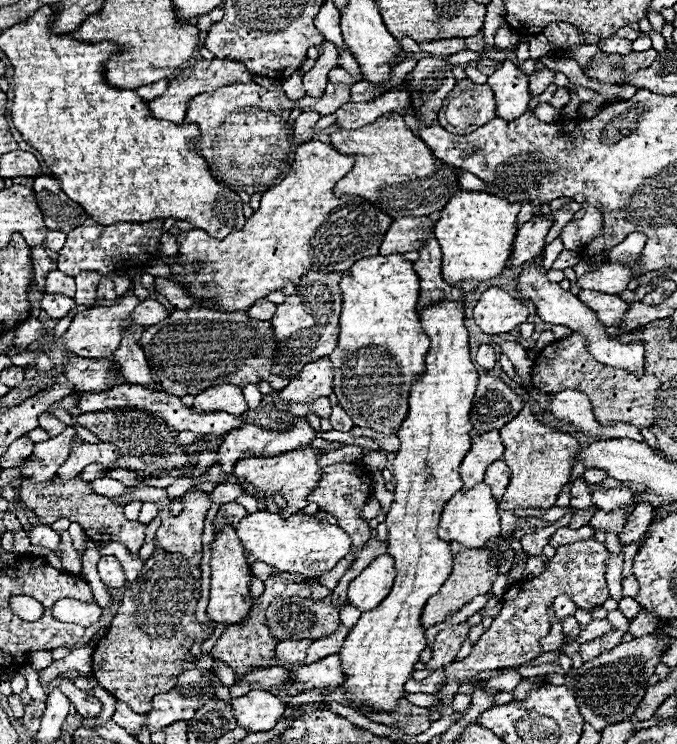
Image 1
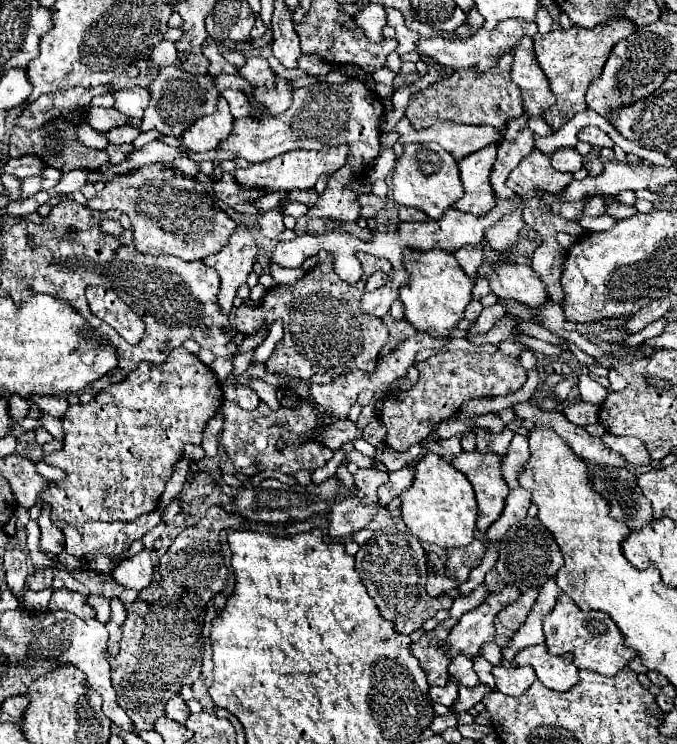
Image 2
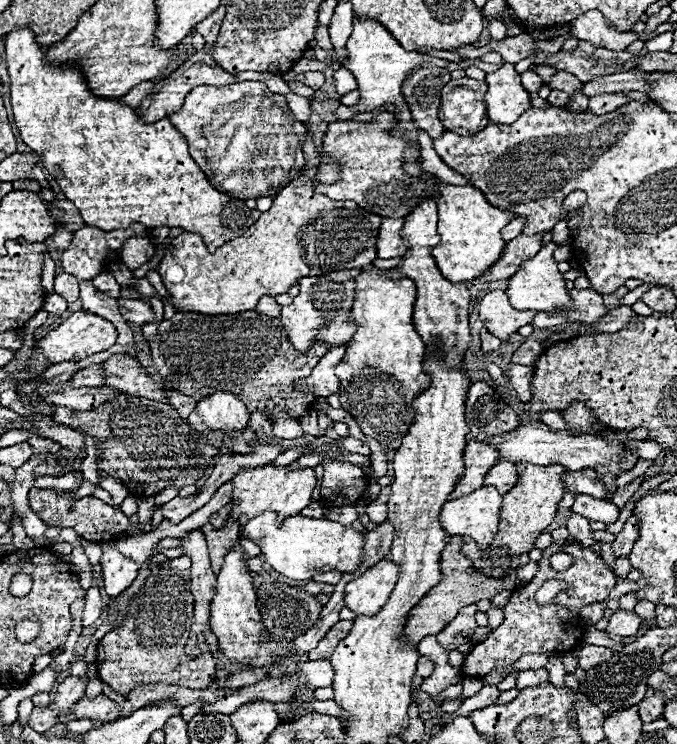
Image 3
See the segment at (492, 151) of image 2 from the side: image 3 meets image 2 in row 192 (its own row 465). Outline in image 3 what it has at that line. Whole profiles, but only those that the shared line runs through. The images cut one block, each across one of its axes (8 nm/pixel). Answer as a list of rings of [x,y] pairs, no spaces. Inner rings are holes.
[[[470,440],[464,448],[464,474],[456,482],[450,498],[462,498],[462,494],[470,494],[470,490],[482,486],[486,472],[496,462],[498,462],[498,450],[480,440]]]

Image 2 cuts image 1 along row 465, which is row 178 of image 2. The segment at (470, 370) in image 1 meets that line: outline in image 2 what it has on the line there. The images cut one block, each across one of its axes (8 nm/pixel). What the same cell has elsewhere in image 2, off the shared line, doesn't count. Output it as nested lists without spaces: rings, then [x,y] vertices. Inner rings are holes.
[[[406,144],[402,158],[396,160],[392,188],[394,200],[400,206],[418,208],[426,212],[432,220],[440,220],[446,208],[450,208],[464,194],[458,162],[438,144]]]

